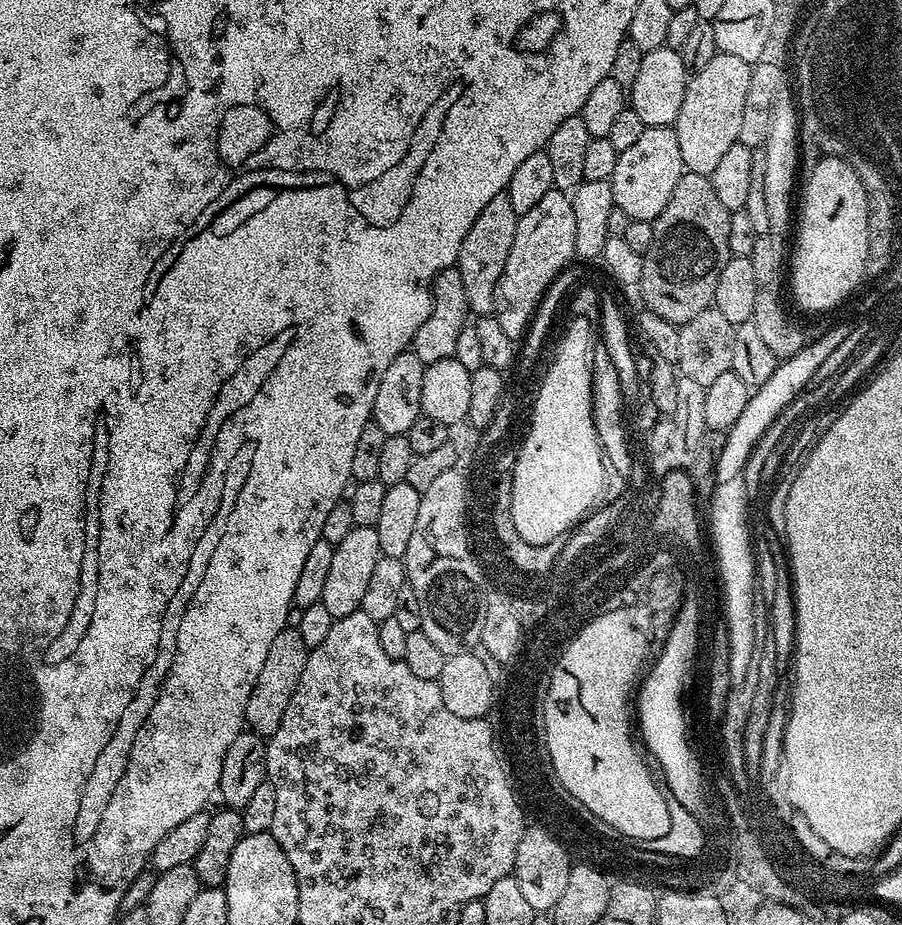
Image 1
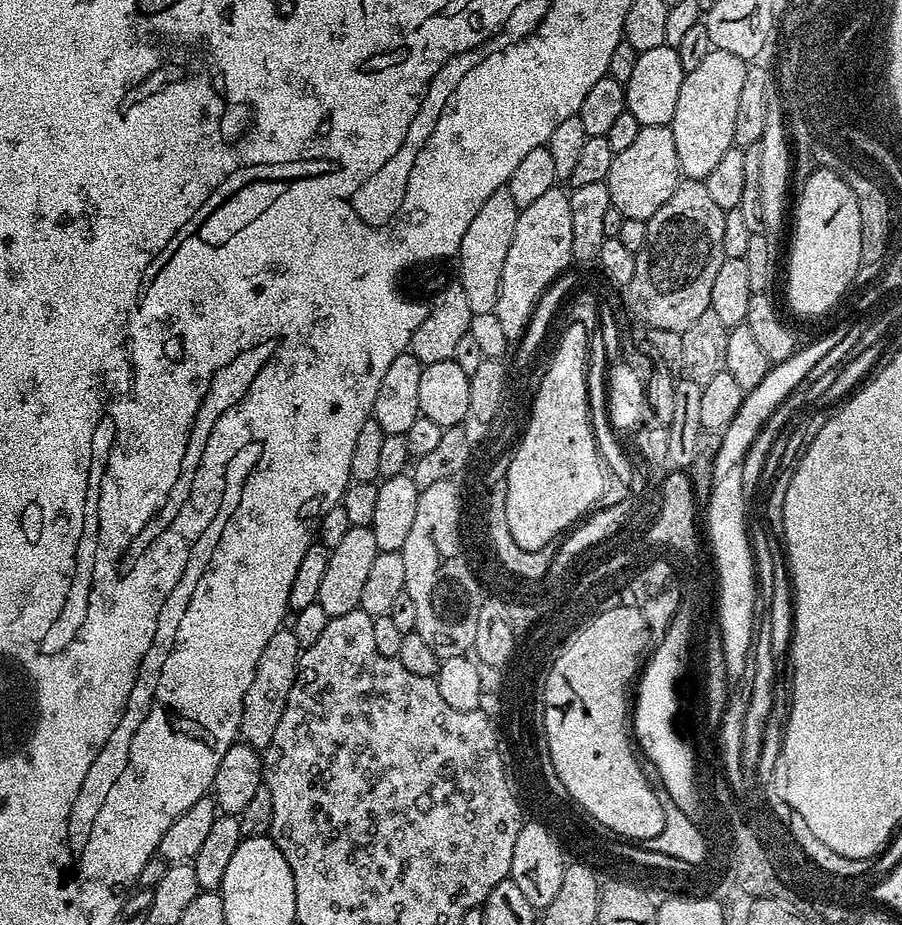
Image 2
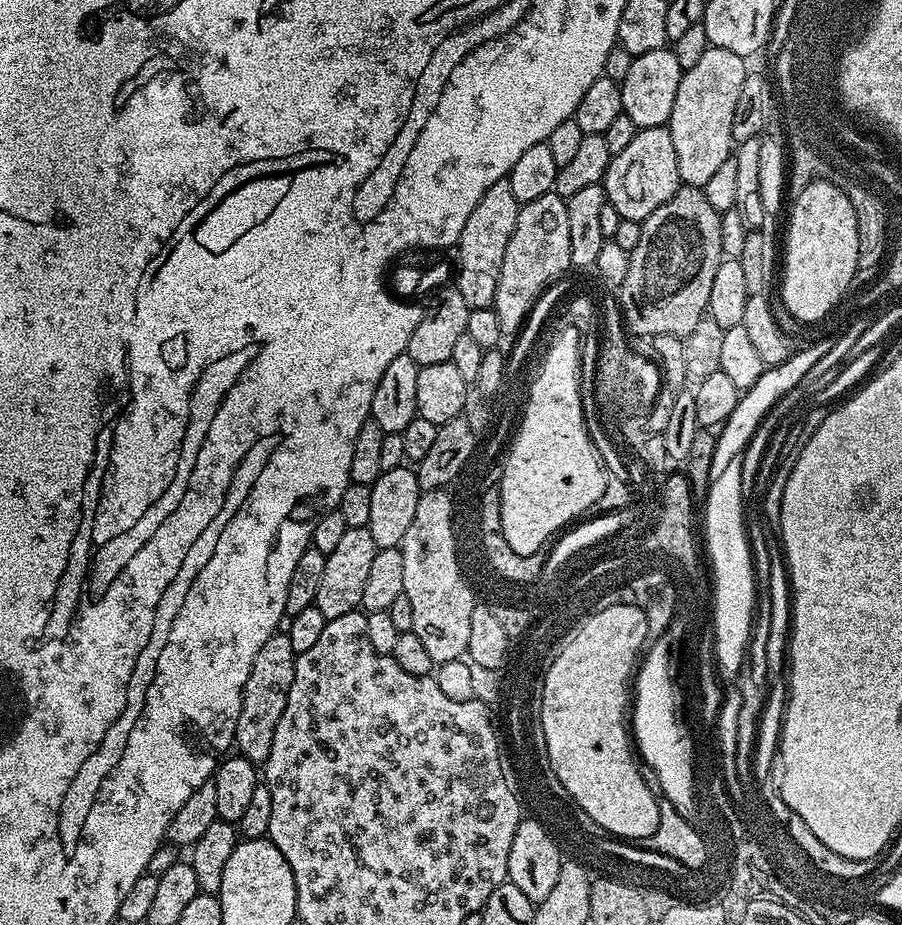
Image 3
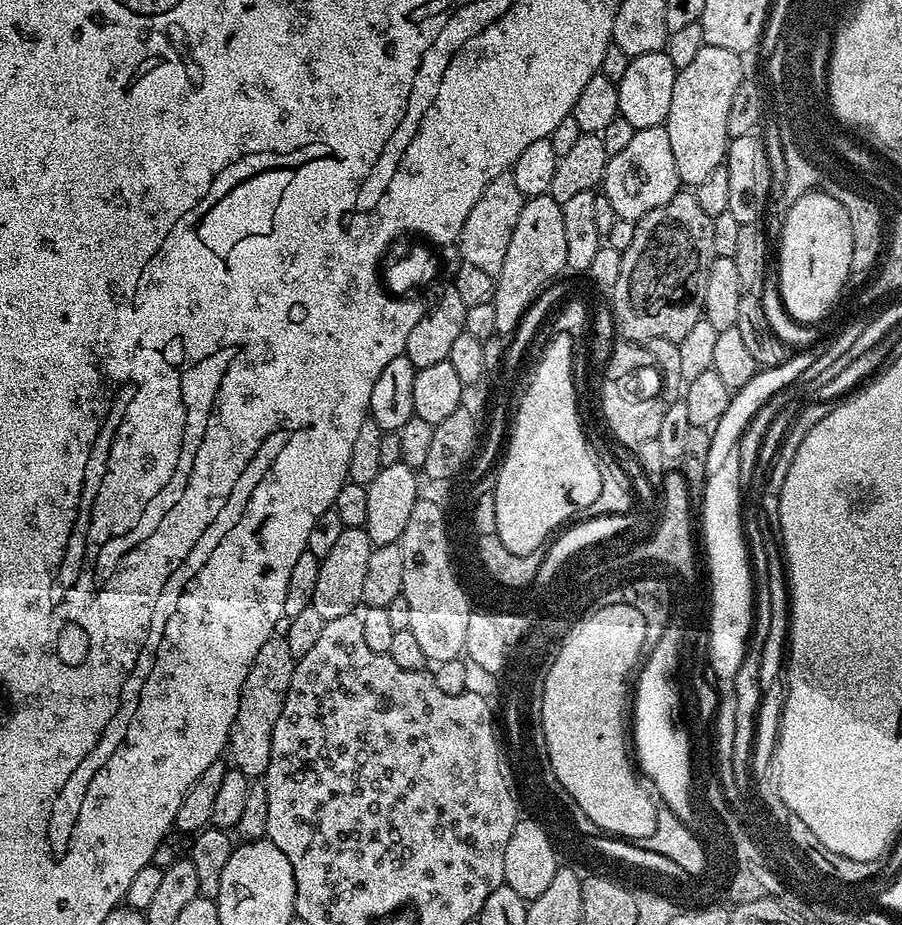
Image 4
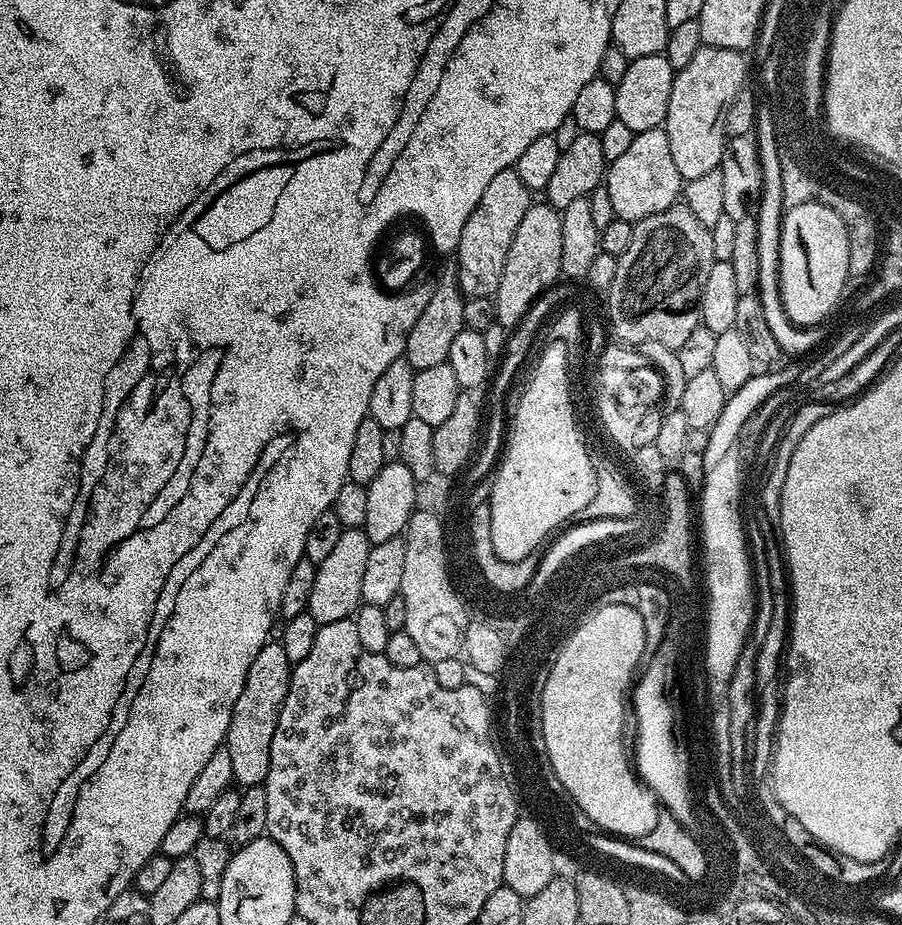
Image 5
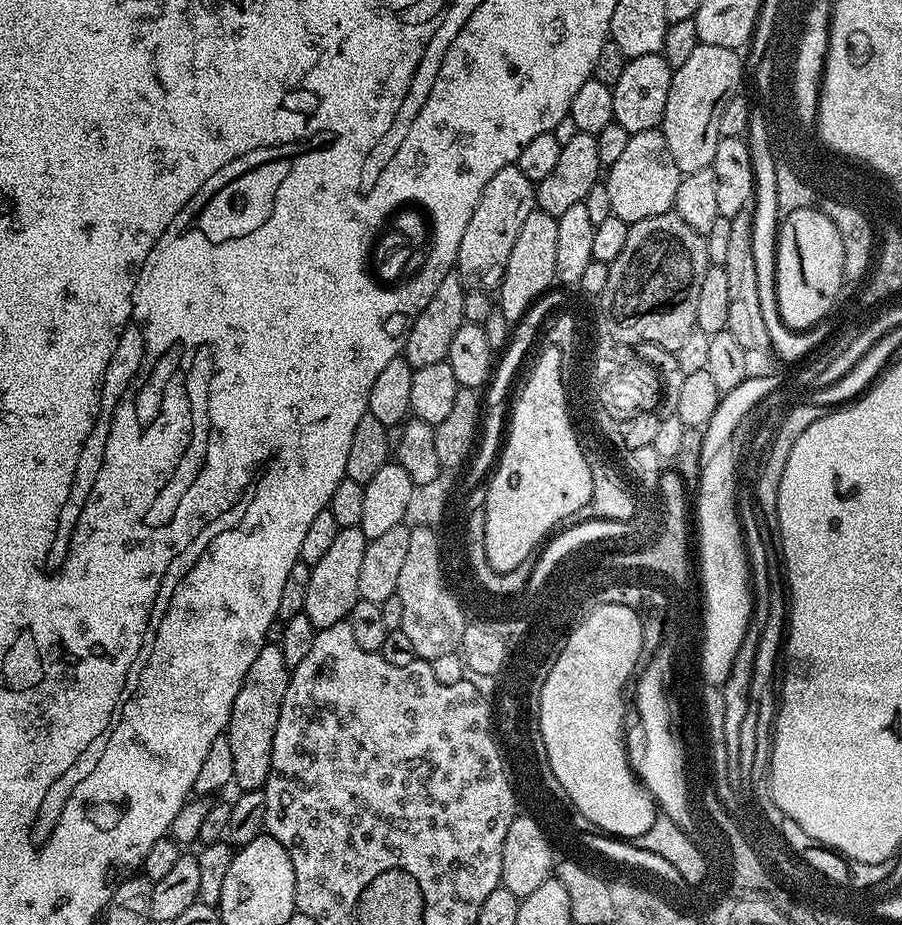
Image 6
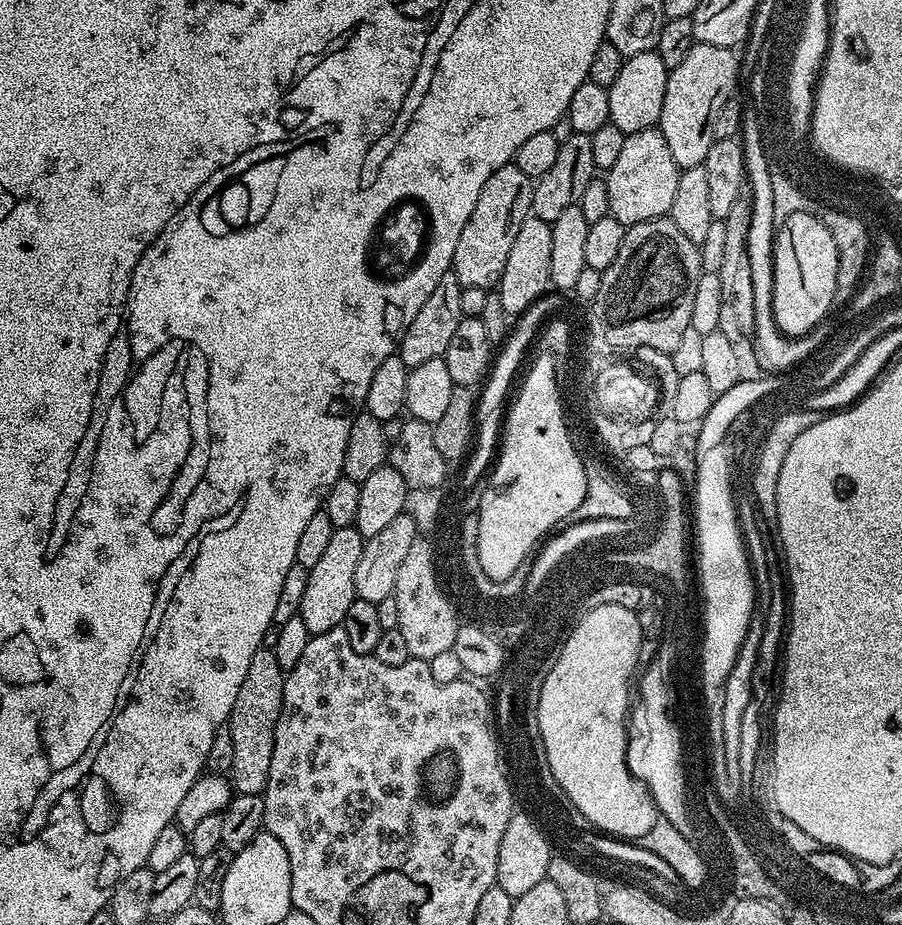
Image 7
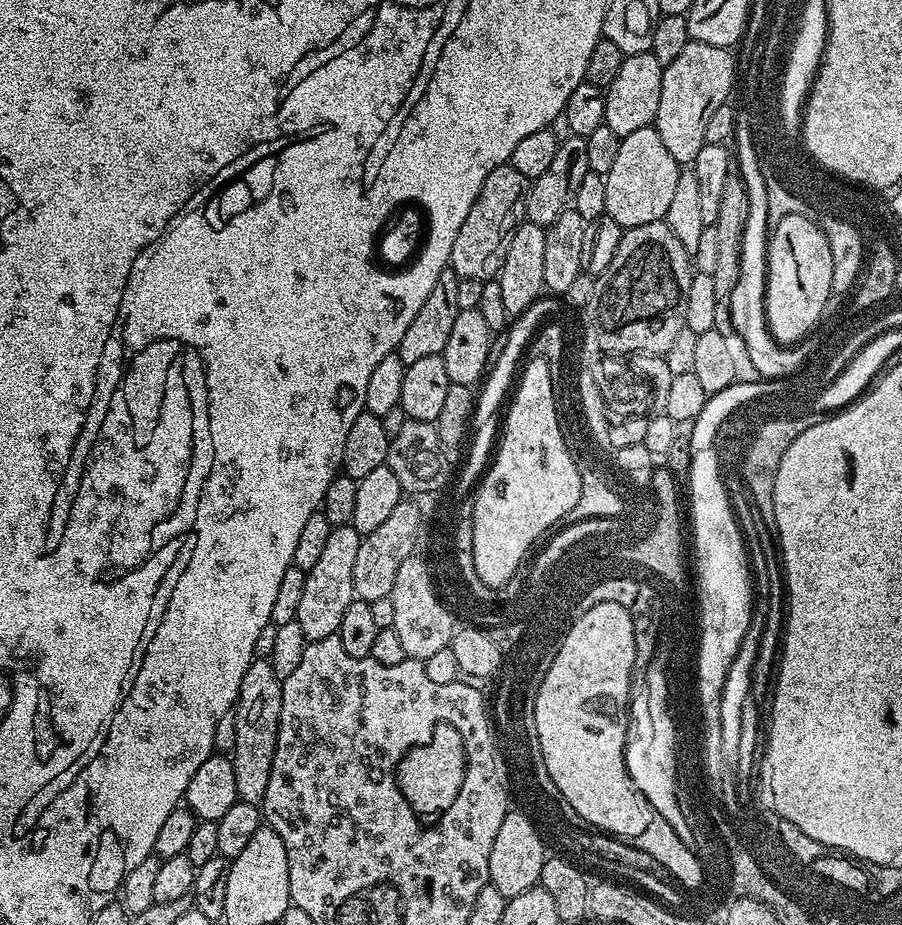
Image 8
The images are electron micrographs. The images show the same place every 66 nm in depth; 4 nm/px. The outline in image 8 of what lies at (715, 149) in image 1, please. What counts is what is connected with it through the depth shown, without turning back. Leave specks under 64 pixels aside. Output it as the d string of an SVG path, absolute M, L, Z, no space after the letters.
M692 40L683 47L678 58L670 65L664 66L662 74L662 98L658 98L658 114L654 121L656 133L662 138L666 150L674 154L674 158L682 166L691 165L698 158L698 150L702 150L706 138L706 122L710 114L722 106L720 101L720 48L706 46L702 42Z

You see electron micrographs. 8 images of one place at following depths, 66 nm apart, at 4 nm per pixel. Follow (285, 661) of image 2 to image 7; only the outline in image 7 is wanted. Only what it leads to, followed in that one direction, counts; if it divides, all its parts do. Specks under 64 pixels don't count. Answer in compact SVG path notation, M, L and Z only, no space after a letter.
M260 647L250 658L250 670L246 670L246 682L234 698L234 710L226 727L234 738L234 762L230 769L232 787L239 794L261 795L270 778L270 758L274 758L274 734L282 710L284 678L286 672L278 666L278 658L272 650Z

